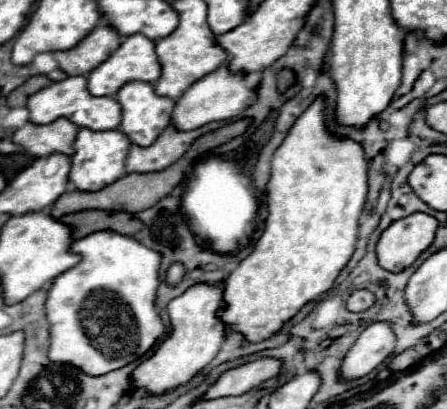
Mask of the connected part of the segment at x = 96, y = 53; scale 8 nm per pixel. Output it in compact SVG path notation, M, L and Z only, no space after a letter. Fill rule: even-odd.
M100 24L86 38L82 38L74 48L64 52L54 52L58 66L68 76L88 74L98 64L102 64L120 46L120 36L114 28Z

